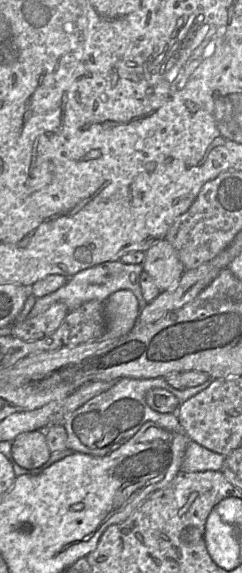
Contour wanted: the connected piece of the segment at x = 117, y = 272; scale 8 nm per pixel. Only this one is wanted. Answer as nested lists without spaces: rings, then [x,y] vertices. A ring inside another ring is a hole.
[[[120,260],[101,263],[96,266],[84,269],[68,278],[67,282],[56,291],[46,296],[37,298],[27,317],[35,317],[48,309],[52,304],[58,302],[64,303],[67,306],[69,312],[71,312],[85,302],[91,300],[105,302],[111,294],[123,289],[130,290],[136,296],[141,311],[147,304],[143,298],[139,285],[139,277],[142,271],[142,263],[126,264]]]

